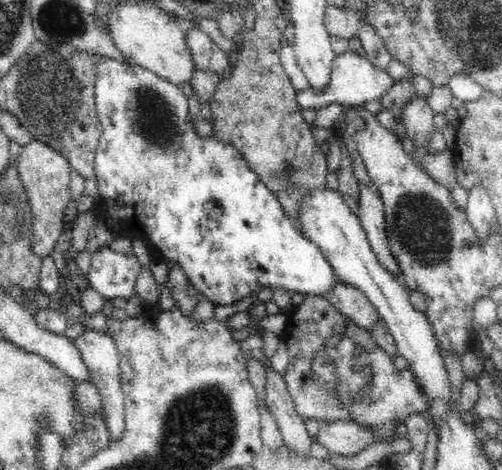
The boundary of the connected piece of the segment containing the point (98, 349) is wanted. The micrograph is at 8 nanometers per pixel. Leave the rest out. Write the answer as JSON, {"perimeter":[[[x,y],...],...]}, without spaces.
{"perimeter":[[[85,329],[75,339],[75,347],[79,351],[85,366],[88,368],[92,382],[101,394],[104,419],[107,427],[107,442],[109,446],[120,442],[124,434],[125,424],[125,396],[122,391],[120,358],[116,349],[115,341],[106,332]]]}

